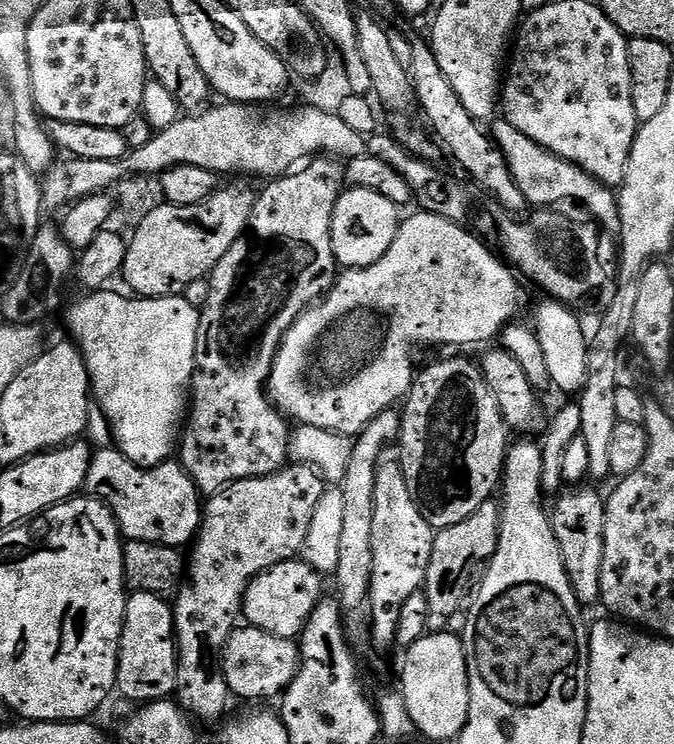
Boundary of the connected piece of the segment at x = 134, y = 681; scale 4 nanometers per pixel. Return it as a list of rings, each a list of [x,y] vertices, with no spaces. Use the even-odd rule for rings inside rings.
[[[133,592],[126,599],[124,611],[124,629],[120,639],[120,657],[116,667],[117,693],[124,695],[128,702],[151,702],[154,700],[167,700],[176,690],[176,627],[172,621],[172,604],[163,596]]]

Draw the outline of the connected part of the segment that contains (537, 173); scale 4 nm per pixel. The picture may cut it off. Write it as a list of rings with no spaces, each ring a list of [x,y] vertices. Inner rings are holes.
[[[500,118],[492,126],[490,135],[502,150],[510,166],[510,174],[514,174],[514,182],[518,182],[518,190],[522,190],[529,205],[542,209],[563,205],[560,204],[563,200],[577,200],[588,207],[587,215],[595,220],[597,225],[604,227],[605,224],[612,230],[619,229],[620,202],[617,193],[609,185],[600,183],[574,162],[538,146],[534,138],[526,138],[526,134],[522,134],[522,130],[518,130],[518,126],[514,126],[510,121]]]

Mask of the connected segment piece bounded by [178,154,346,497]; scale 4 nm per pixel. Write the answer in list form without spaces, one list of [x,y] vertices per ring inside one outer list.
[[[321,154],[286,176],[269,179],[265,183],[268,185],[259,189],[248,229],[226,254],[222,254],[218,266],[207,277],[210,298],[206,298],[206,306],[200,313],[190,411],[178,444],[178,463],[205,497],[213,496],[234,482],[274,474],[289,463],[290,424],[269,400],[266,385],[272,372],[272,360],[292,323],[313,304],[323,300],[336,283],[338,265],[332,245],[332,219],[334,206],[346,191],[346,168],[332,158]]]

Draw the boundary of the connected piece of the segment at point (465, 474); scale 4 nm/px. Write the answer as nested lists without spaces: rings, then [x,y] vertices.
[[[452,356],[449,360],[434,361],[421,372],[419,369],[402,404],[398,463],[404,471],[406,486],[410,486],[410,498],[414,498],[422,518],[426,518],[433,530],[458,526],[462,518],[470,518],[478,506],[497,495],[502,484],[504,462],[508,459],[508,436],[510,437],[508,423],[500,413],[500,404],[496,401],[492,387],[484,381],[484,373],[477,361],[475,364],[472,360]]]

